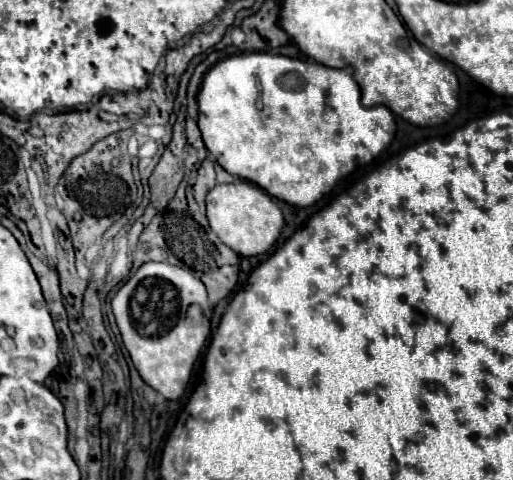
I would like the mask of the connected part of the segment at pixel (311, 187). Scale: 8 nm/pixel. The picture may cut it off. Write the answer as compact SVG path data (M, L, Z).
M249 52L249 54L237 54L237 56L229 56L221 62L217 62L209 74L203 80L201 92L197 96L197 104L199 104L199 130L203 134L203 142L207 146L207 150L217 158L217 162L229 172L235 174L243 180L249 180L253 184L257 184L259 188L263 188L265 192L269 192L273 198L283 200L287 204L293 206L311 206L315 204L323 194L331 192L333 186L347 176L349 172L353 172L357 168L357 164L363 160L363 164L369 164L373 158L377 158L393 140L395 134L395 120L393 114L385 108L385 106L373 106L373 108L365 108L361 104L361 92L357 82L353 80L351 68L327 68L315 62L305 62L305 60L295 60L295 58L287 58L287 56L271 56L267 52Z

